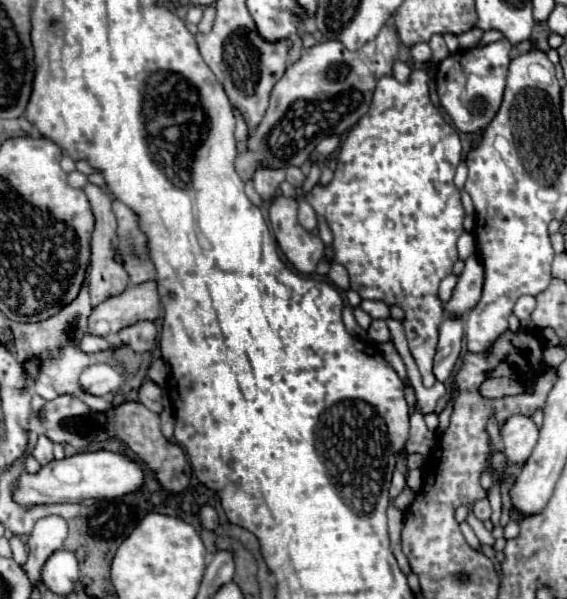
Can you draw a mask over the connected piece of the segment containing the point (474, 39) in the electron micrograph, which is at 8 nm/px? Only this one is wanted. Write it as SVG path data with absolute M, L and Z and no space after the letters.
M473 28L473 30L465 32L465 34L459 34L459 36L457 36L457 40L459 40L459 50L473 48L473 46L481 40L481 36L483 36L483 30L481 30L481 28Z

